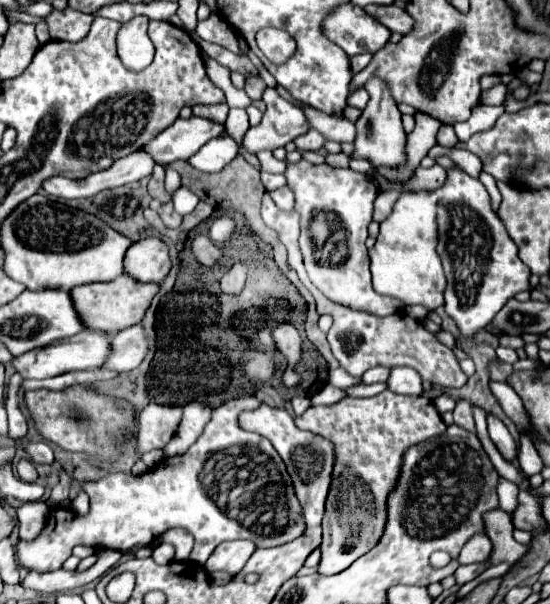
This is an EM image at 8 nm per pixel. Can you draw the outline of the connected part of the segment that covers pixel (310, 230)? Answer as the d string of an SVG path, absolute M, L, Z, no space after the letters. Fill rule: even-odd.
M305 159L287 163L287 187L295 193L295 211L301 215L299 247L311 283L333 303L353 307L371 315L393 315L405 305L393 297L383 297L371 287L369 255L365 247L367 225L371 223L377 189L363 173L351 169L333 169L327 163L313 165ZM315 225L325 225L327 233L317 233Z

